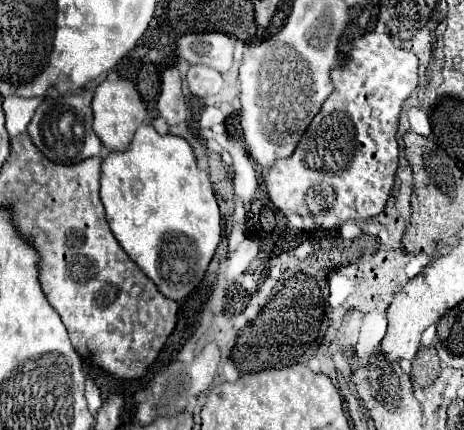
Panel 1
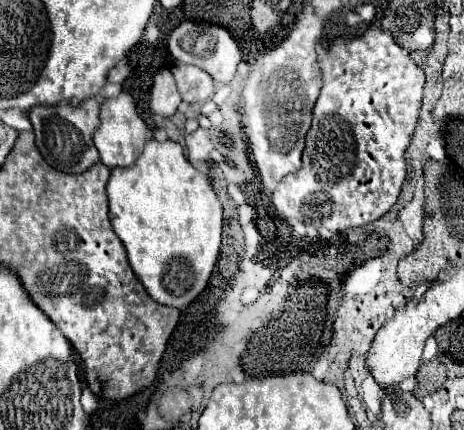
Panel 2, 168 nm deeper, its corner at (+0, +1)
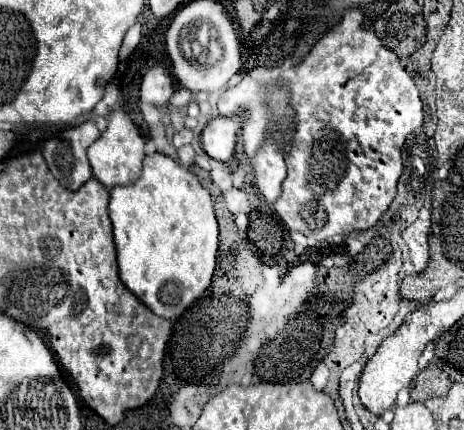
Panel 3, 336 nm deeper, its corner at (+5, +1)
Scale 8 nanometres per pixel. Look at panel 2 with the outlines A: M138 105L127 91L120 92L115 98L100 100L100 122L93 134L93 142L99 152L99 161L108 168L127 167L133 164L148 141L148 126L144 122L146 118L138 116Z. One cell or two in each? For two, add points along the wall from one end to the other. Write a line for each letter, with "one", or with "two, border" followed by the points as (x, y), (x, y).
A: one

